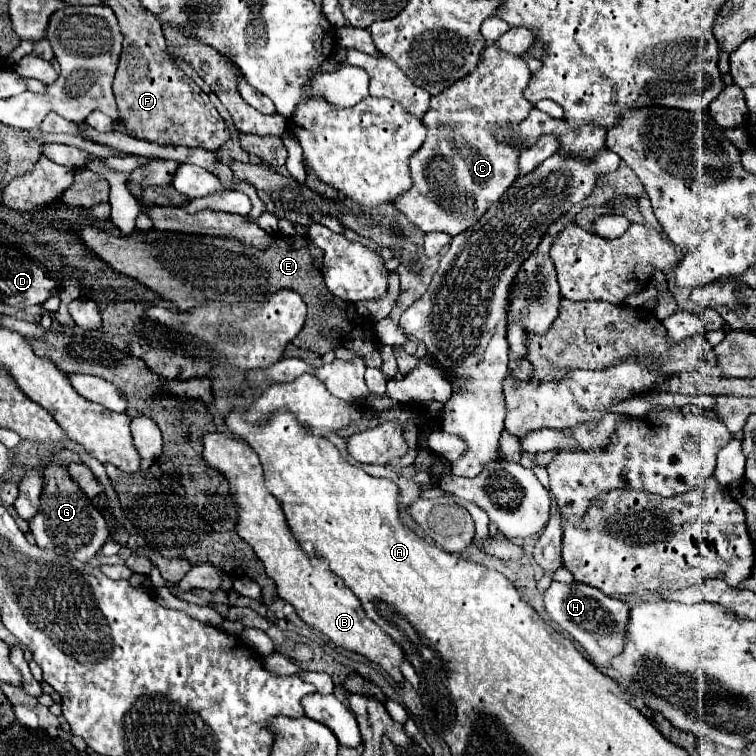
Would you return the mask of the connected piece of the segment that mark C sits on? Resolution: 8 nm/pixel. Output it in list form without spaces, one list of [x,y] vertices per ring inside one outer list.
[[[534,42],[524,54],[510,54],[496,44],[490,44],[486,48],[486,58],[482,64],[476,66],[466,78],[456,80],[452,86],[442,90],[440,94],[432,96],[428,112],[422,116],[422,120],[428,126],[428,138],[422,144],[422,150],[410,158],[410,170],[414,178],[414,186],[398,198],[394,204],[412,224],[416,224],[422,232],[444,232],[450,236],[456,236],[470,228],[474,222],[480,220],[480,216],[508,190],[508,186],[518,176],[518,154],[520,148],[498,142],[494,138],[496,126],[502,128],[514,128],[520,120],[524,120],[530,110],[534,108],[530,100],[524,98],[524,90],[530,80],[530,68],[526,64],[526,58],[542,58],[544,56],[544,44]]]

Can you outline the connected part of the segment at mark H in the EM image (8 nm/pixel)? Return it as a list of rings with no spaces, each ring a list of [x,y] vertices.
[[[552,582],[544,594],[544,608],[548,616],[562,628],[566,630],[588,654],[590,658],[600,666],[608,668],[608,662],[618,650],[622,650],[624,642],[624,630],[626,630],[626,618],[628,618],[628,606],[616,598],[610,598],[602,594],[600,590],[586,586],[582,582]]]

